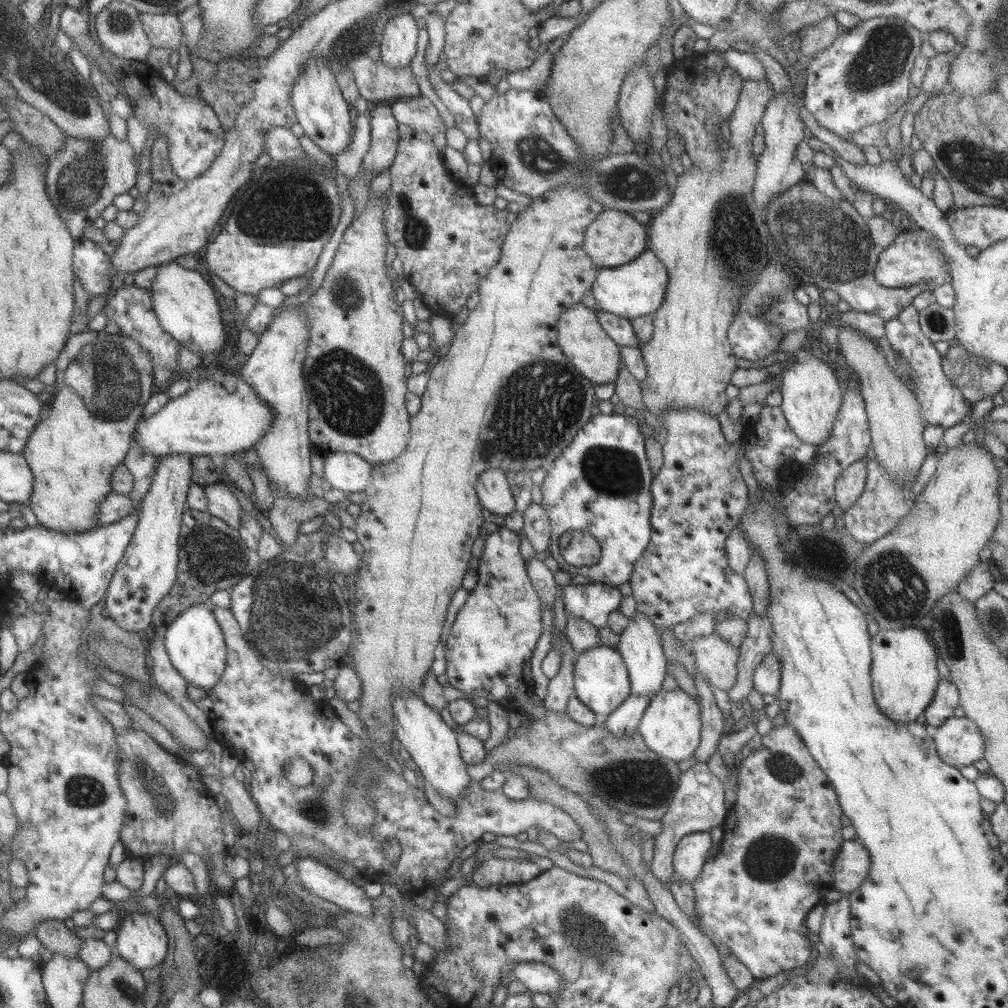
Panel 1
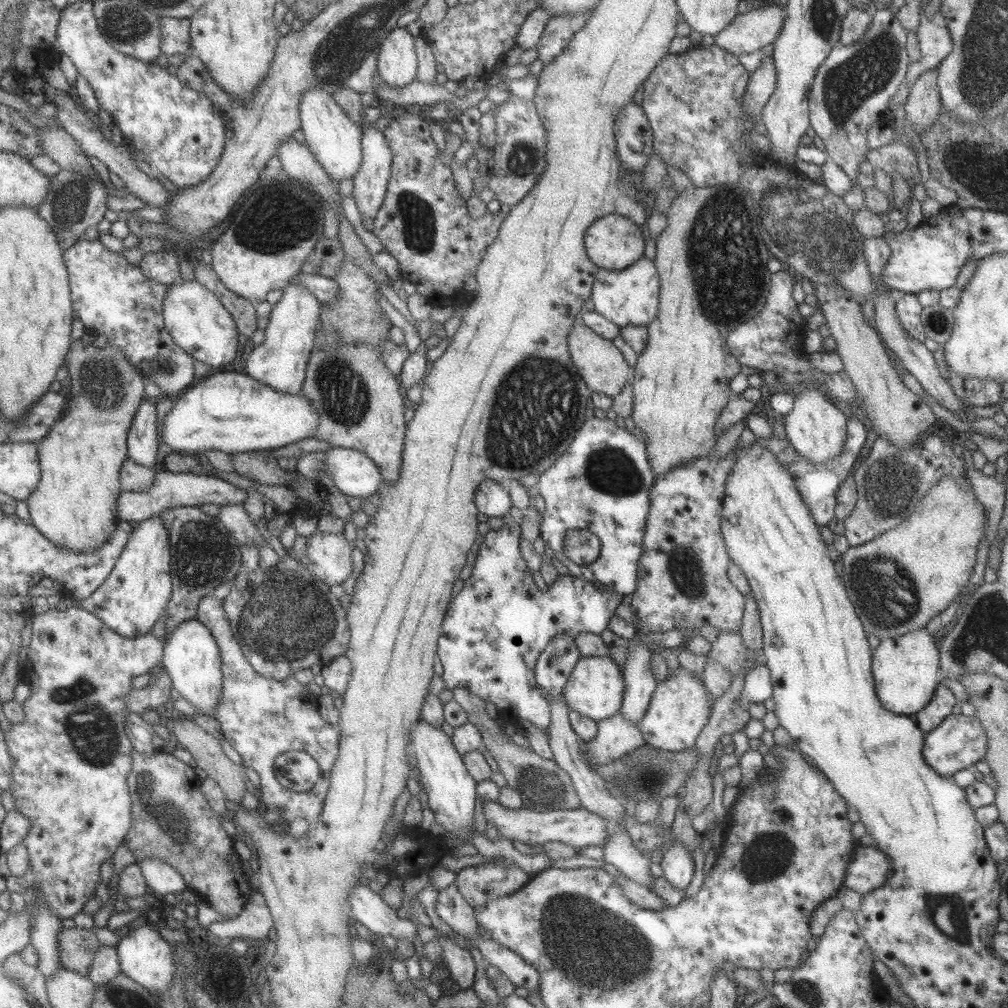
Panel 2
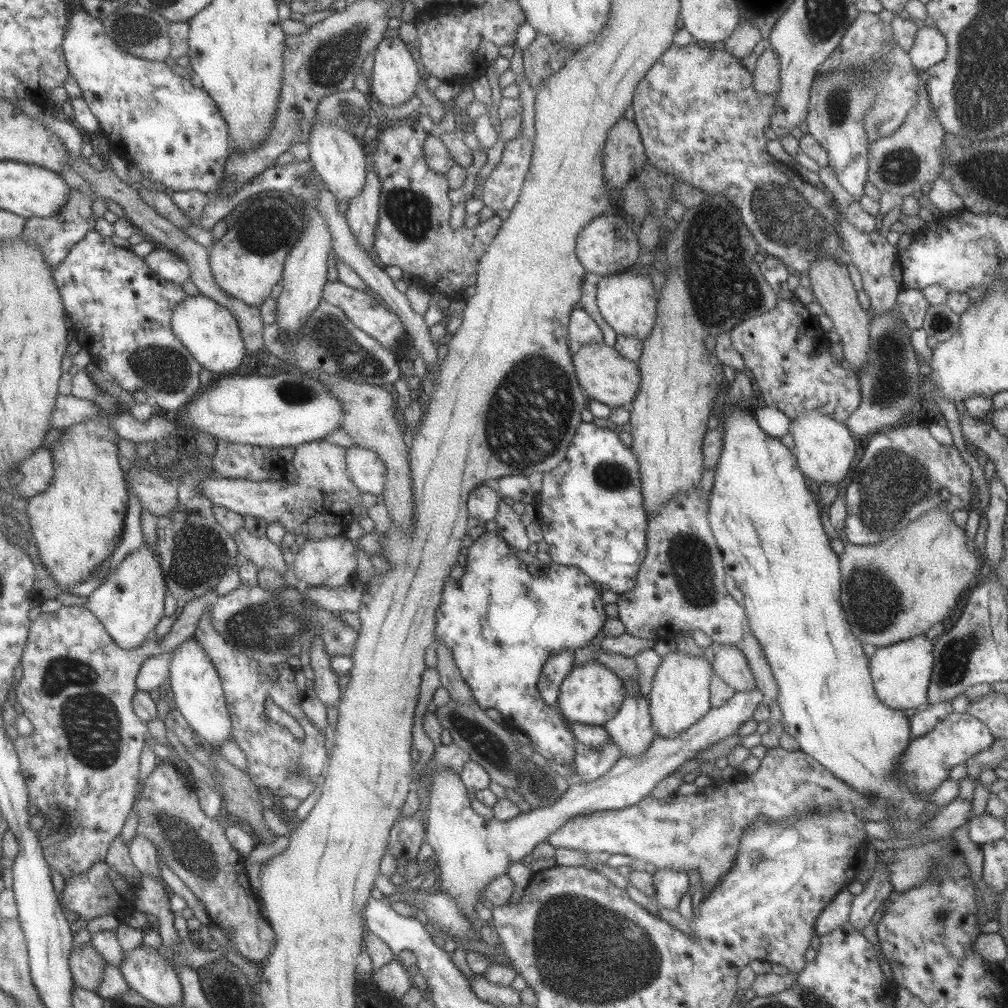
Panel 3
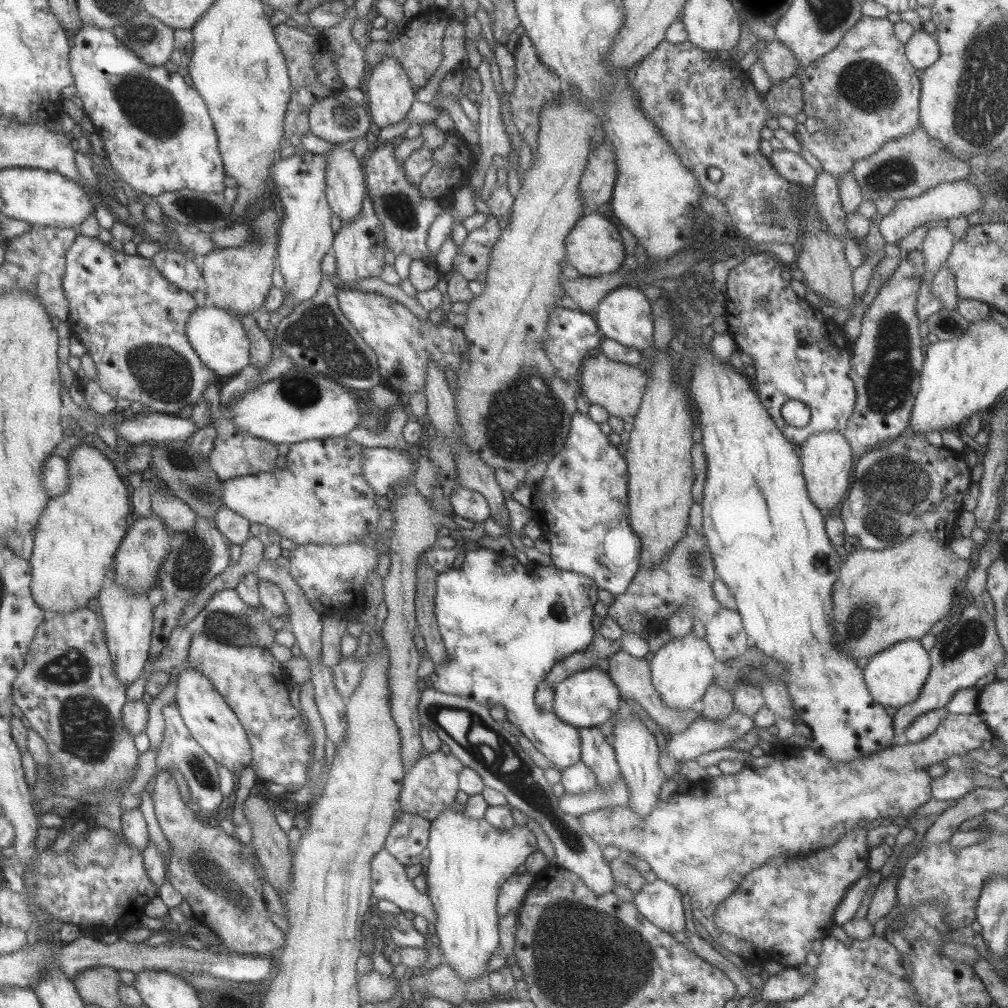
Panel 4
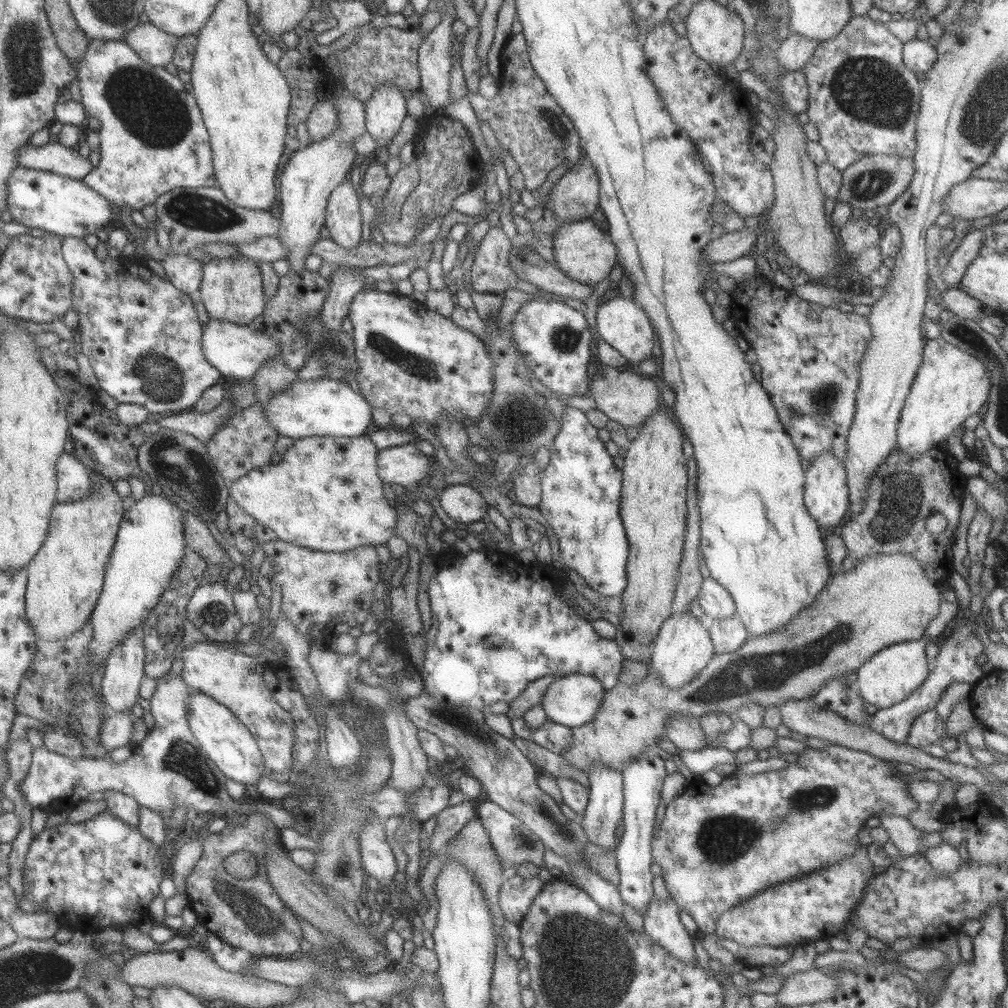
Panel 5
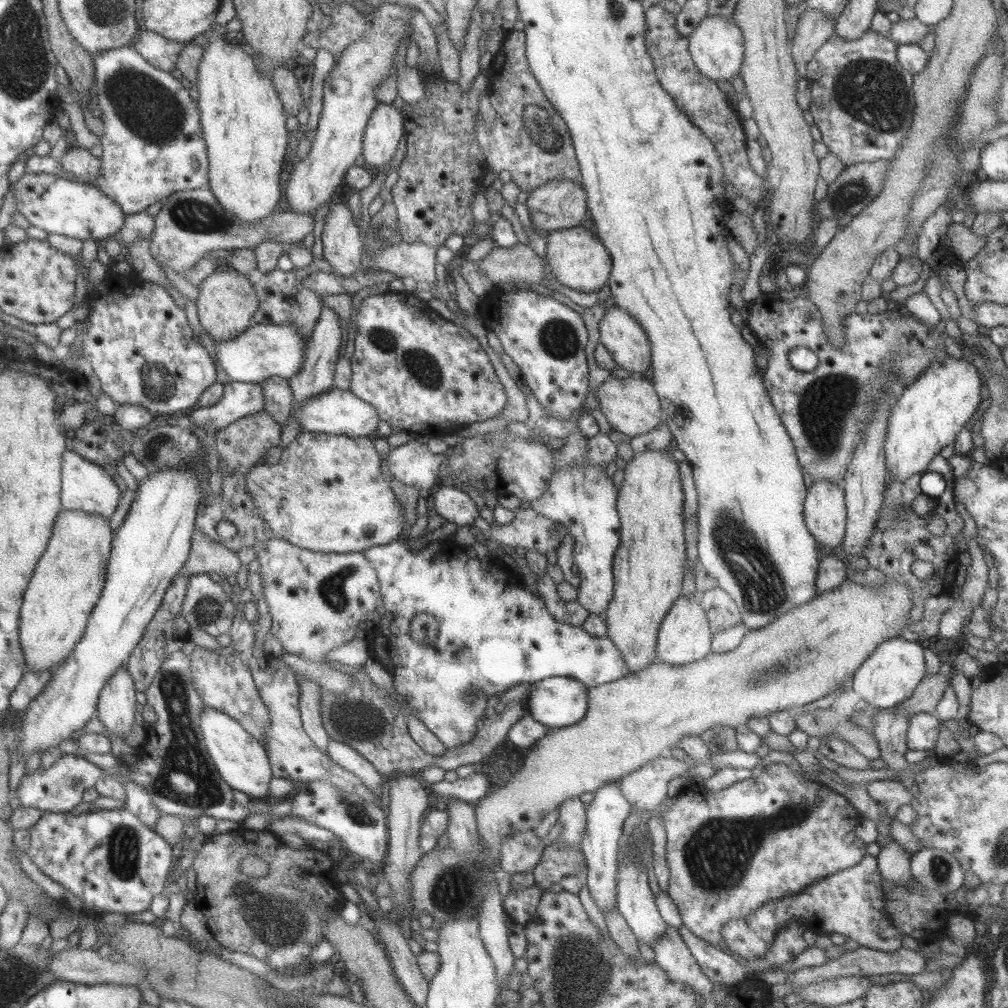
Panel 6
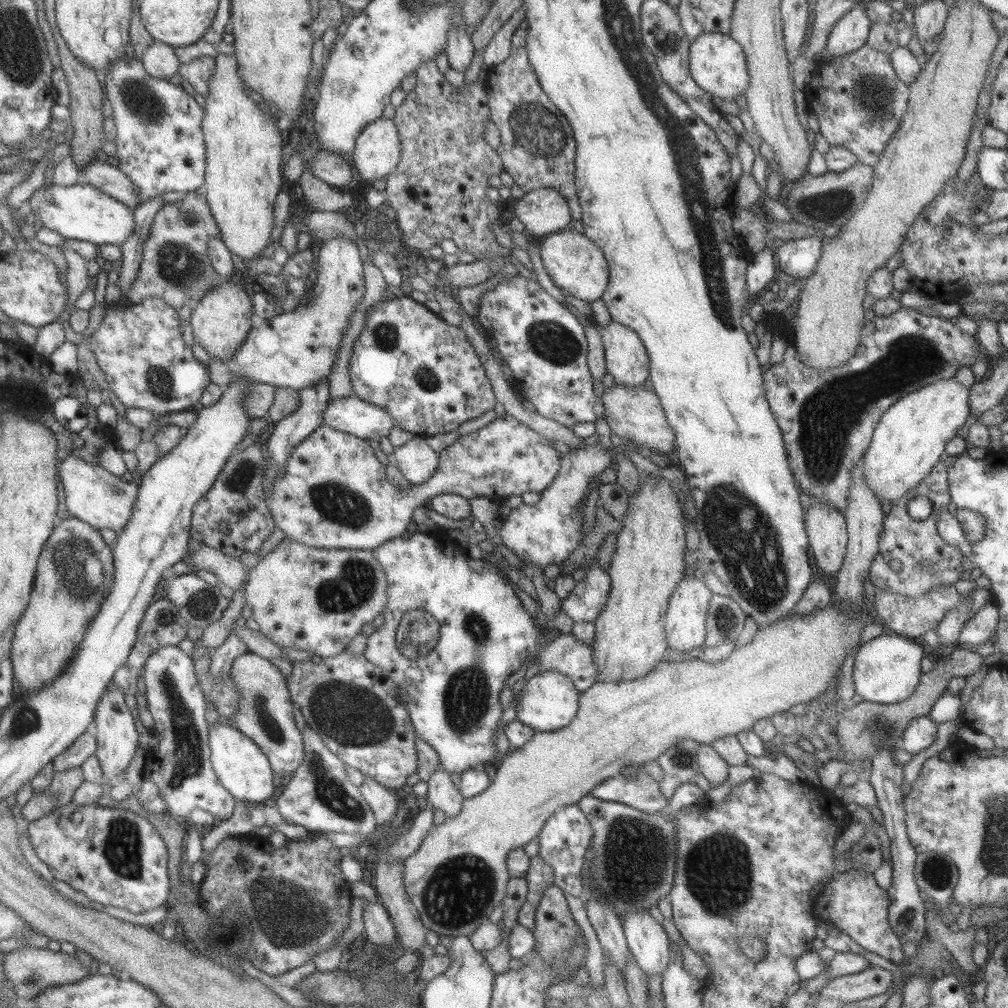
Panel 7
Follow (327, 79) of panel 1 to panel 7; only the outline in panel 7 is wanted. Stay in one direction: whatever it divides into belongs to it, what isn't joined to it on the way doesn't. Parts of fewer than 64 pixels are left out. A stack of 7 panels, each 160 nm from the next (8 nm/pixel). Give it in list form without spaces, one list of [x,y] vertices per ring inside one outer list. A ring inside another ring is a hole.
[[[332,238],[320,244],[315,250],[315,262],[317,266],[312,277],[313,292],[309,294],[307,302],[303,306],[297,306],[291,312],[265,319],[257,328],[251,327],[239,350],[229,360],[234,376],[245,377],[255,383],[270,384],[274,387],[281,386],[296,391],[308,386],[315,386],[324,378],[327,378],[328,381],[337,351],[339,351],[339,343],[343,339],[343,333],[365,293],[363,263],[359,259],[355,242],[346,238]]]

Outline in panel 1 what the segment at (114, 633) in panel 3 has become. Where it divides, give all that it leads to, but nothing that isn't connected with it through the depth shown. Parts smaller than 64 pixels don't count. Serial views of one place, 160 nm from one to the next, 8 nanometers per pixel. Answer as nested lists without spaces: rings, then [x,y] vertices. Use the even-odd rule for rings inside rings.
[[[189,454],[163,455],[156,464],[149,490],[140,502],[135,530],[106,586],[102,598],[106,613],[127,632],[136,633],[150,626],[157,603],[174,585],[181,513],[186,508],[186,494],[191,484],[189,459]]]

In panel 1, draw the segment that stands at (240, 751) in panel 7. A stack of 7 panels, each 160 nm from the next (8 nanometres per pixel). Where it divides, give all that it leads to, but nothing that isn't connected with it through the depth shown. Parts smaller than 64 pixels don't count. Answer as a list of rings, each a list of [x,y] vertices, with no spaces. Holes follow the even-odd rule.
[[[196,604],[178,614],[166,626],[164,647],[168,660],[187,685],[198,686],[205,692],[213,690],[226,665],[226,648],[221,629],[210,611],[210,605]]]

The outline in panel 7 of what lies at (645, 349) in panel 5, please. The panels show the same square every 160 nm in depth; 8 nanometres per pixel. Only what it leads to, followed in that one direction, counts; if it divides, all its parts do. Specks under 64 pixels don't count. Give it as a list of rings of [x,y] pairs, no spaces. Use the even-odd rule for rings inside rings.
[[[613,321],[599,331],[606,373],[614,384],[643,386],[649,372],[649,359],[637,334]]]

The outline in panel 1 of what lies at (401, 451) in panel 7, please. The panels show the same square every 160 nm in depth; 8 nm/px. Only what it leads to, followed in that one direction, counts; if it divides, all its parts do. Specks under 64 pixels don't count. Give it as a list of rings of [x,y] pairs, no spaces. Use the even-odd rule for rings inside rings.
[[[323,453],[323,479],[337,490],[361,492],[371,482],[372,463],[358,454]]]

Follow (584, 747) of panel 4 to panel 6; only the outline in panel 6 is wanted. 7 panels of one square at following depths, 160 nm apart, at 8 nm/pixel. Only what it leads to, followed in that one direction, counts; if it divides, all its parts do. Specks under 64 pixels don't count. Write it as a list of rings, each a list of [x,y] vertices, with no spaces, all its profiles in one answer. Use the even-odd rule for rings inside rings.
[[[619,782],[607,783],[593,794],[593,801],[585,808],[585,830],[581,832],[579,851],[582,854],[586,872],[583,880],[589,895],[600,911],[616,908],[618,874],[618,846],[622,838],[623,821],[630,815],[632,806],[621,795]]]

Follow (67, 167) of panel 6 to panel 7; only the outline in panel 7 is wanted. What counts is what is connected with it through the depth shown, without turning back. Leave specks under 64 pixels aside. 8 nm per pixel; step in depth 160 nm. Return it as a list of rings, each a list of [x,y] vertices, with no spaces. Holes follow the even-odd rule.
[[[97,158],[79,168],[79,181],[94,186],[130,209],[140,203],[137,187],[129,177],[123,174],[118,166],[112,166]]]

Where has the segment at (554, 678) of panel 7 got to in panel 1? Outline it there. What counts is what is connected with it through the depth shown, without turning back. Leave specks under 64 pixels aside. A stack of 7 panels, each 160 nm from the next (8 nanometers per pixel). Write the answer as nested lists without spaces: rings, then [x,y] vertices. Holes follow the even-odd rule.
[[[599,644],[576,656],[573,669],[574,696],[583,706],[604,719],[630,695],[628,672],[616,649]]]

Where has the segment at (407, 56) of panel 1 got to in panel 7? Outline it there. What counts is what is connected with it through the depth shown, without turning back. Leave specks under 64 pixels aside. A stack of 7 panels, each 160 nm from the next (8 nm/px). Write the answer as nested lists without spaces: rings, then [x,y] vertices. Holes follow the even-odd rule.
[[[379,117],[370,122],[356,138],[352,168],[363,182],[386,178],[400,159],[397,127],[391,119]]]

